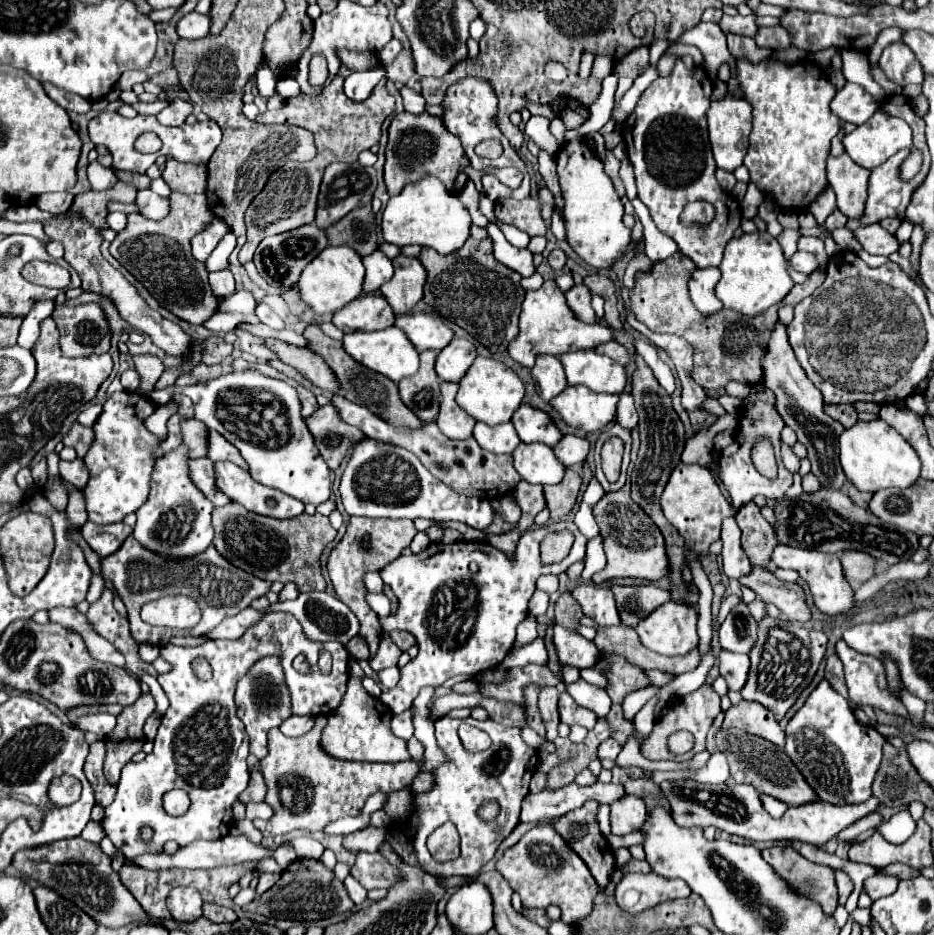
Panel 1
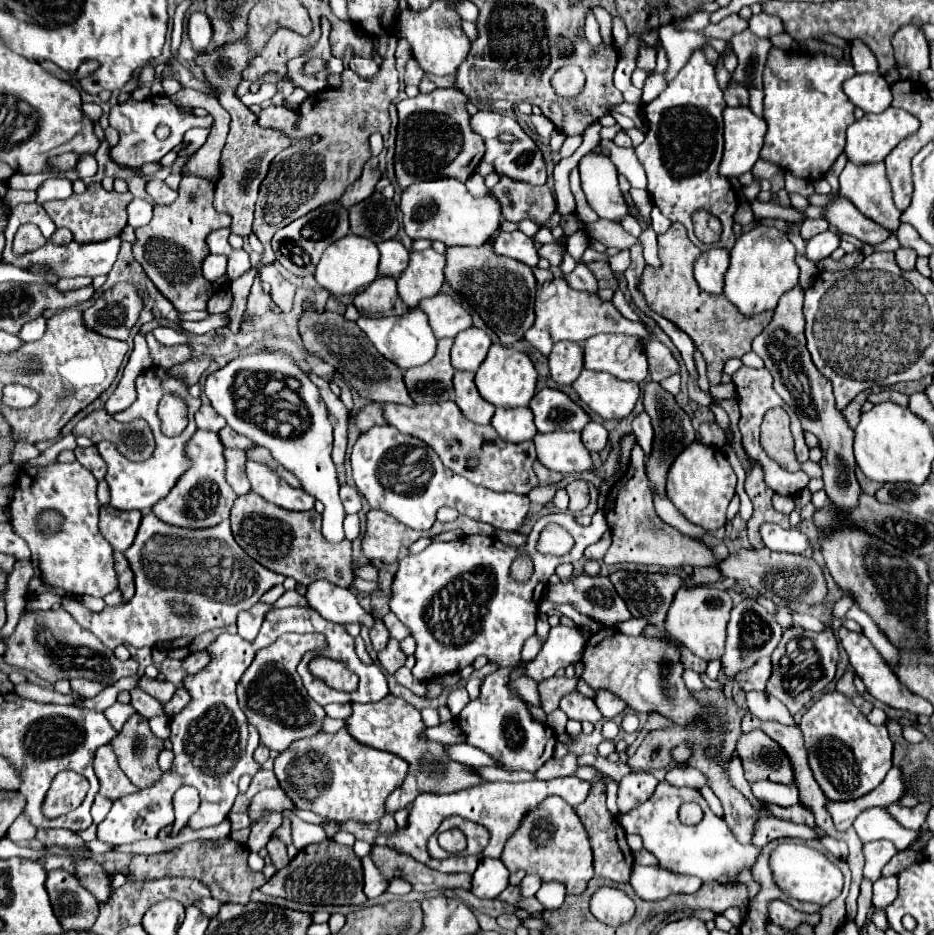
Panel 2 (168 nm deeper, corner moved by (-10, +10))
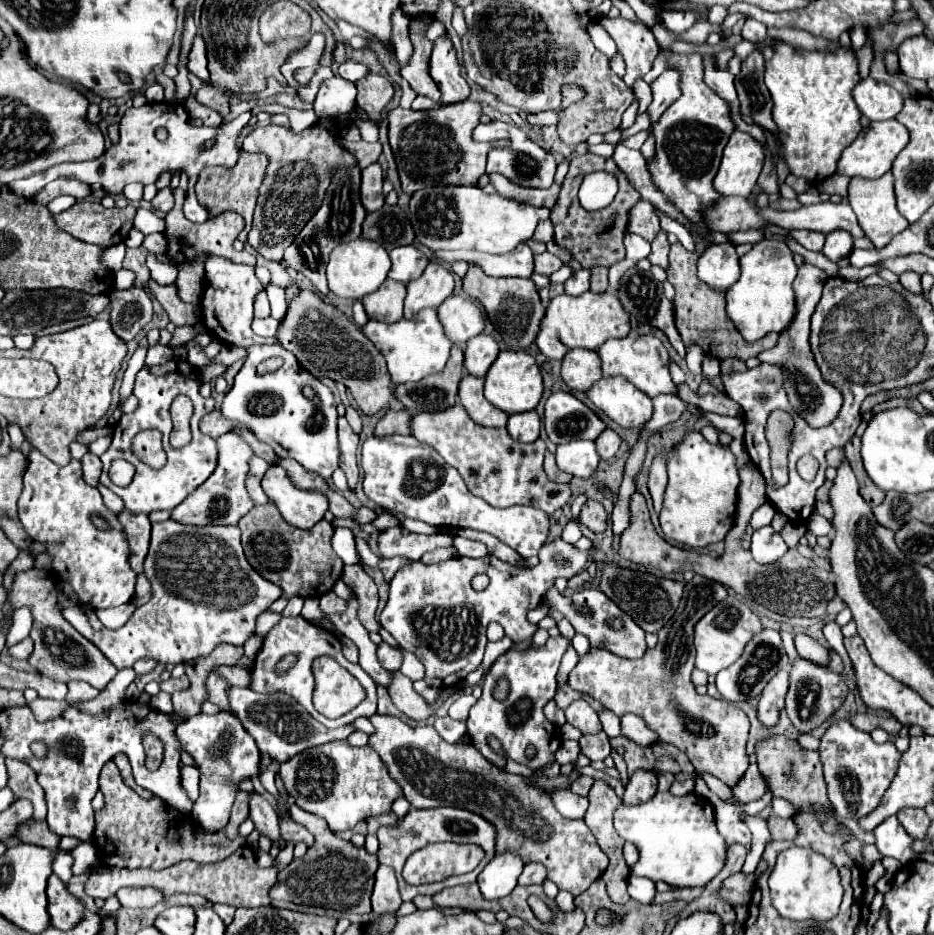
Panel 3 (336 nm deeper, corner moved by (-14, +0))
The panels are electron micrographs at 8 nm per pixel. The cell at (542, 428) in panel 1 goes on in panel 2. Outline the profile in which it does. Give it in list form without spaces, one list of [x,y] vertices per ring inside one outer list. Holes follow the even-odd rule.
[[[555,388],[539,390],[529,408],[535,414],[535,426],[539,432],[555,430],[583,430],[591,422],[591,416],[575,404],[565,392]]]

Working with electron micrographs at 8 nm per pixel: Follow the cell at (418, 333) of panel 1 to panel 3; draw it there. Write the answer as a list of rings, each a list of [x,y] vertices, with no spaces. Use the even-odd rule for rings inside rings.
[[[463,296],[447,298],[437,308],[437,314],[439,322],[443,324],[445,336],[457,346],[465,346],[469,338],[481,334],[485,328],[485,318],[479,306]]]

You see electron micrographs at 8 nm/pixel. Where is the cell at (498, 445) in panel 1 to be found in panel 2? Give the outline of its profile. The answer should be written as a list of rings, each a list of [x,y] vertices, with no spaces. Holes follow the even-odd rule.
[[[497,408],[493,420],[493,428],[503,440],[509,442],[525,442],[537,434],[533,424],[533,412],[525,408]]]

